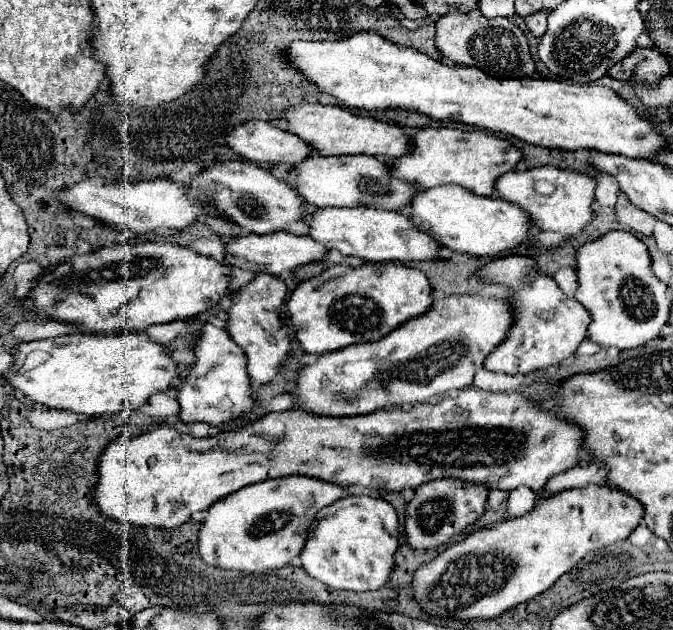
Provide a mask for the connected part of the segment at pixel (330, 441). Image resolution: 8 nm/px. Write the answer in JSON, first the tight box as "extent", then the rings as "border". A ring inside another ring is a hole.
{"extent":[91,388,583,528],"border":[[[477,388],[471,390],[461,390],[457,396],[449,396],[443,398],[441,402],[435,404],[421,404],[415,406],[411,410],[401,410],[401,408],[391,408],[391,410],[377,410],[371,414],[361,414],[361,416],[313,416],[311,412],[305,410],[285,410],[285,412],[271,412],[259,420],[241,424],[237,430],[225,430],[219,432],[215,436],[207,436],[207,438],[193,438],[189,434],[177,432],[175,428],[169,426],[159,426],[151,432],[145,432],[141,436],[135,438],[115,438],[113,442],[107,444],[107,448],[101,452],[99,460],[97,460],[97,480],[95,486],[91,488],[91,500],[95,510],[103,512],[103,516],[115,520],[115,522],[125,522],[125,524],[135,524],[135,526],[143,526],[143,528],[177,528],[181,524],[185,524],[189,520],[189,516],[193,512],[201,512],[207,510],[215,500],[233,494],[237,490],[241,490],[243,486],[255,484],[255,482],[263,482],[263,480],[273,480],[273,478],[285,478],[285,476],[309,476],[309,478],[319,478],[331,484],[339,484],[339,486],[363,486],[363,488],[371,488],[371,490],[387,490],[387,492],[401,492],[405,488],[415,490],[417,486],[425,484],[425,482],[433,482],[439,478],[459,478],[459,480],[467,480],[467,482],[475,482],[475,484],[483,484],[487,488],[519,488],[519,486],[527,486],[531,490],[541,490],[543,484],[557,472],[575,468],[579,464],[579,446],[583,444],[583,432],[579,432],[579,428],[575,424],[567,424],[565,420],[559,420],[559,416],[555,412],[549,412],[549,408],[541,408],[537,404],[531,404],[527,396],[523,394],[493,394],[493,392],[483,392]]]}

